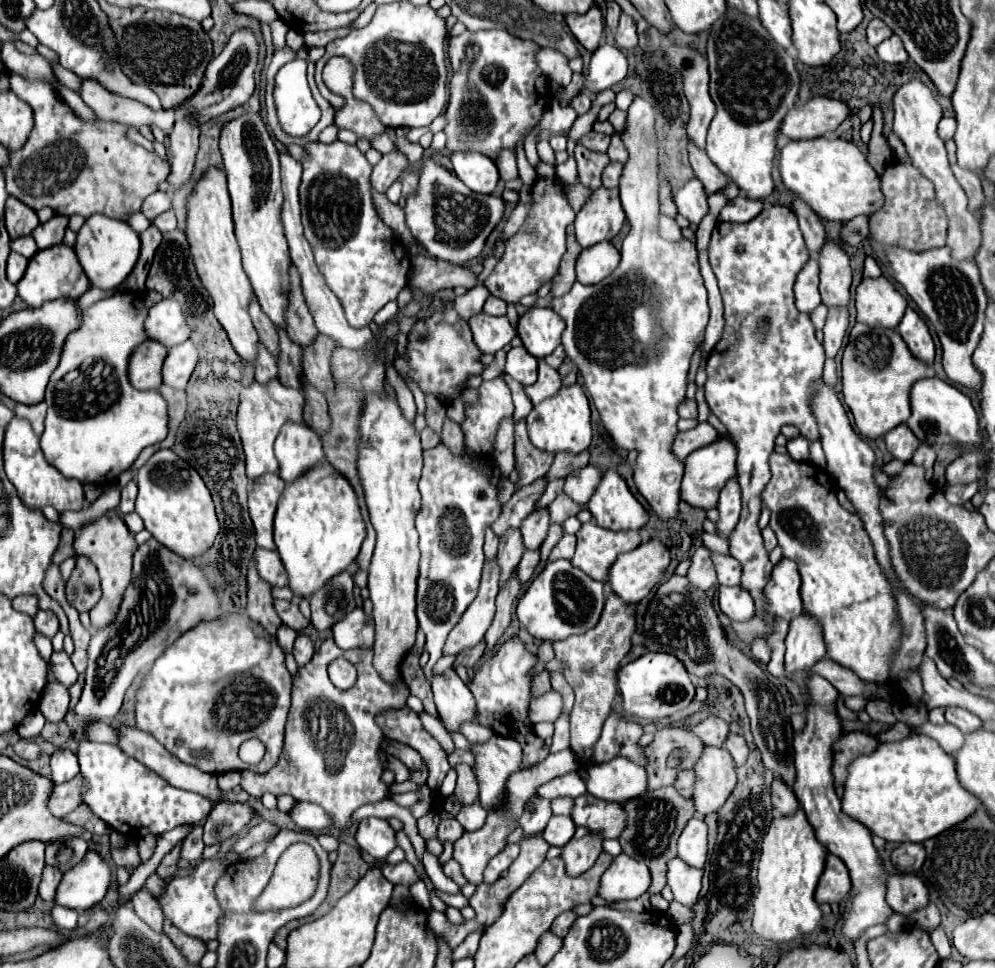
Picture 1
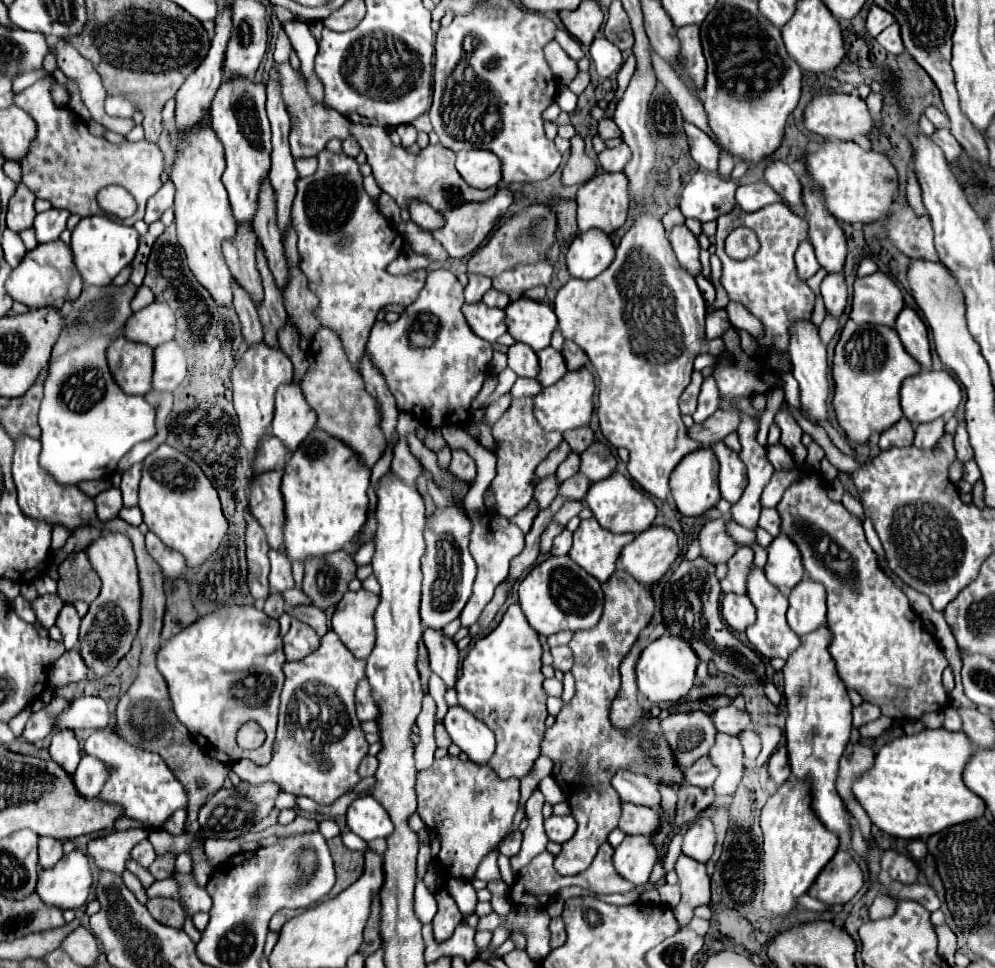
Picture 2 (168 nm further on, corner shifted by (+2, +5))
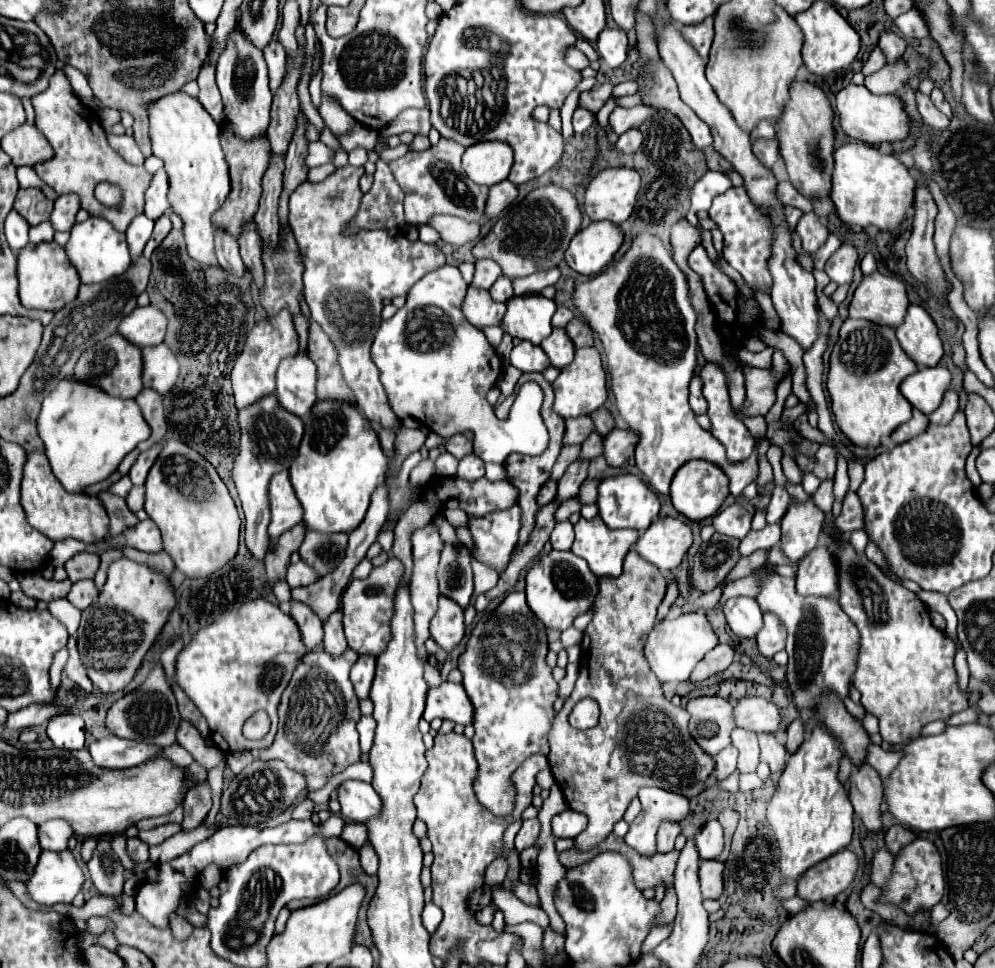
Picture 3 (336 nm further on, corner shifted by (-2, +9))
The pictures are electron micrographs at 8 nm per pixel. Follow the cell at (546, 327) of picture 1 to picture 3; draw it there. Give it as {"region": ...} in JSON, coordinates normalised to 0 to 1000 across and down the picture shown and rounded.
{"region":[[[546,305],[516,307],[510,311],[510,323],[504,332],[504,340],[514,348],[542,356],[554,344],[554,327],[558,319],[558,311]]]}

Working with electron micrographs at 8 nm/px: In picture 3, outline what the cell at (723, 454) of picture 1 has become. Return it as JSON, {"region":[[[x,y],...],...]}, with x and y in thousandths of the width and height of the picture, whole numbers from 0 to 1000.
{"region":[[[696,474],[684,480],[674,497],[674,520],[676,524],[688,532],[694,538],[707,538],[711,534],[717,534],[729,513],[733,511],[733,495],[727,489],[727,485],[715,476],[709,474]]]}

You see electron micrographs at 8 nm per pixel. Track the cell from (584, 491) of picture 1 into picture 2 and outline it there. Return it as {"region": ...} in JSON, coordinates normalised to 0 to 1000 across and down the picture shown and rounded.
{"region":[[[596,458],[590,466],[584,468],[584,482],[582,489],[586,489],[594,499],[604,497],[612,493],[618,487],[618,472],[614,470],[612,462],[606,458]]]}

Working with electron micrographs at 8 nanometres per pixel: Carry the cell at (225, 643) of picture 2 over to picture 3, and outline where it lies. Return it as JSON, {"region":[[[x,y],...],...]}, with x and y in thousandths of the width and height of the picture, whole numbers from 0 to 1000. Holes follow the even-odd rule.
{"region":[[[260,617],[226,631],[226,635],[194,656],[178,679],[178,706],[208,743],[214,770],[220,776],[262,774],[274,768],[282,716],[307,675],[307,664],[303,664],[294,637],[284,633],[280,625]],[[258,732],[268,735],[272,753],[264,763],[250,765],[242,753]]]}

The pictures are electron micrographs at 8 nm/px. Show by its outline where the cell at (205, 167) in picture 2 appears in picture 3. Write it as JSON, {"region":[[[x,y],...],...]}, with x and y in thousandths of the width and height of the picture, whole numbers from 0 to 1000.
{"region":[[[174,94],[170,98],[164,98],[162,102],[150,106],[146,111],[150,115],[150,142],[152,142],[152,152],[154,152],[154,160],[164,164],[164,175],[168,177],[170,183],[170,212],[172,218],[178,220],[186,235],[184,235],[184,243],[186,243],[186,251],[188,251],[188,259],[190,263],[202,272],[202,274],[220,274],[218,265],[216,265],[216,257],[214,257],[214,230],[212,230],[212,222],[224,212],[224,208],[230,201],[232,189],[230,189],[230,173],[226,168],[226,160],[220,148],[220,137],[222,131],[214,125],[214,121],[204,113],[204,108],[192,100],[186,98],[184,94]]]}

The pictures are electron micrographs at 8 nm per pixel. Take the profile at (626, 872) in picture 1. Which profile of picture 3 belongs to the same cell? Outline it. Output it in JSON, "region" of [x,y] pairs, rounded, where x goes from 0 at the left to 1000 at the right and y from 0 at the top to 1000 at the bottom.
{"region":[[[662,813],[644,815],[642,825],[646,838],[632,852],[628,869],[644,883],[656,883],[660,854],[664,852],[664,848],[686,848],[692,842],[692,825],[674,817],[666,817]]]}

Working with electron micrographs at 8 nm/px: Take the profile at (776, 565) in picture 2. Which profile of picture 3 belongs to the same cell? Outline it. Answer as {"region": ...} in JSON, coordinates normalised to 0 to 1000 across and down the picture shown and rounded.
{"region":[[[813,515],[813,520],[795,518],[785,538],[785,567],[797,582],[803,582],[807,573],[821,565],[827,538],[829,530],[817,520],[817,515]]]}

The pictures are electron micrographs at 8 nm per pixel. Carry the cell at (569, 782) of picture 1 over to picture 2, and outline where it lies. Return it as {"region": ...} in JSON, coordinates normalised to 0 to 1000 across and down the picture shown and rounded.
{"region":[[[514,625],[502,644],[487,660],[481,660],[463,687],[459,701],[461,728],[483,743],[499,761],[499,774],[491,788],[504,805],[526,805],[536,796],[544,763],[548,761],[548,714],[544,710],[544,664],[542,656],[530,644],[522,625]]]}

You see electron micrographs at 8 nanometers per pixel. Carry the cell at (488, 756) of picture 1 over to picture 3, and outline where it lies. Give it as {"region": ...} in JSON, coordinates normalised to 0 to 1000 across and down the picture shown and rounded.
{"region":[[[445,704],[439,710],[431,710],[425,741],[429,745],[443,741],[443,743],[453,743],[463,749],[473,749],[475,747],[475,728],[463,706]]]}

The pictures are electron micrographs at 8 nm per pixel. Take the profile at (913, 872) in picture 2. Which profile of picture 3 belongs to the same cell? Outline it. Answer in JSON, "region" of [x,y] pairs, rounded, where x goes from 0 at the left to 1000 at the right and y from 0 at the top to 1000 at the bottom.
{"region":[[[897,852],[889,858],[889,875],[895,879],[895,883],[902,883],[904,877],[920,867],[920,858],[908,854],[908,852]]]}

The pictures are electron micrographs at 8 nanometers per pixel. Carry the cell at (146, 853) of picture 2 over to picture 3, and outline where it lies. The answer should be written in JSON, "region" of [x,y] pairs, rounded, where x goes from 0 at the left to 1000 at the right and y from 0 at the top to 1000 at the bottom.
{"region":[[[128,867],[128,883],[132,889],[138,892],[148,892],[150,889],[150,873],[142,867]]]}

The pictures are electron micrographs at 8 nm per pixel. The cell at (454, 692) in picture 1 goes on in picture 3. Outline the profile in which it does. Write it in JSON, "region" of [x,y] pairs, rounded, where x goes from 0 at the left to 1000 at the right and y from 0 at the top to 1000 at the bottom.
{"region":[[[441,615],[441,629],[433,639],[433,658],[449,673],[453,673],[465,658],[467,658],[467,646],[465,646],[465,629],[455,623],[455,619],[447,619],[447,615]]]}

